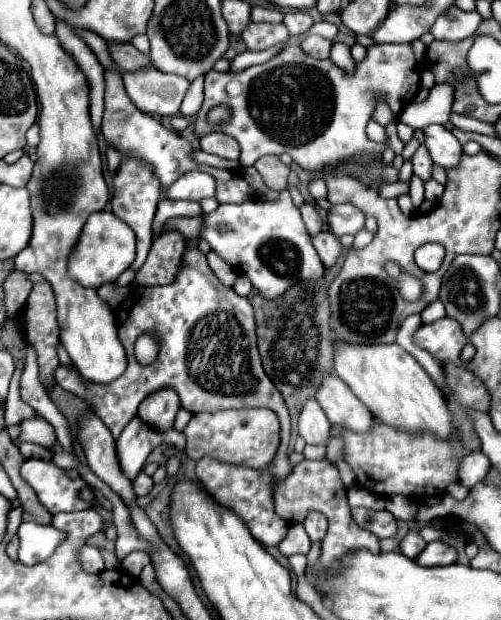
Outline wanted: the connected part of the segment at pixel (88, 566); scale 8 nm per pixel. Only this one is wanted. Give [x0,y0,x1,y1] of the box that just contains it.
[78,546,104,574]

